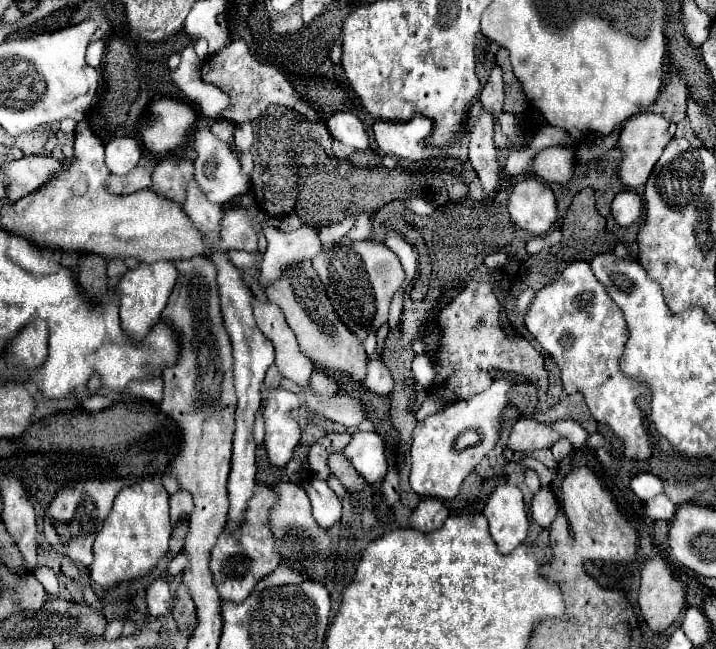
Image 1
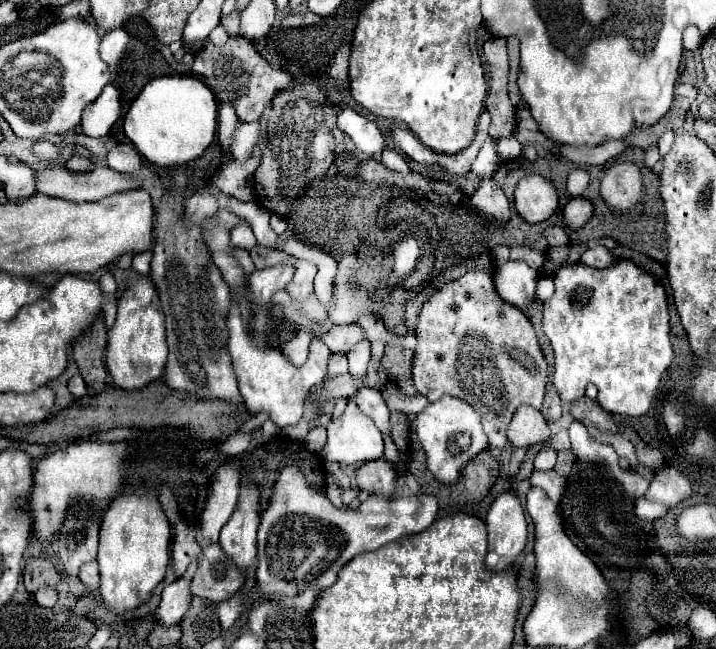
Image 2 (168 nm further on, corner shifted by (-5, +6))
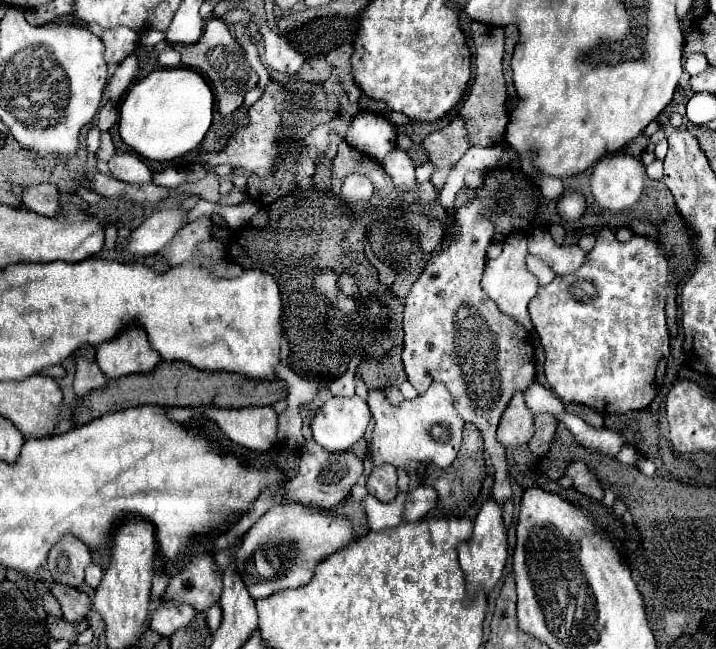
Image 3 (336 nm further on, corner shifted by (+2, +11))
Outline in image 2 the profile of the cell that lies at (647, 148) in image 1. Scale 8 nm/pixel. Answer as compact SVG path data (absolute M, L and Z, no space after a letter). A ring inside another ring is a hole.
M654 143L654 145L650 145L650 147L646 149L646 153L644 153L644 167L654 169L654 165L656 165L658 161L660 161L660 153L658 145Z

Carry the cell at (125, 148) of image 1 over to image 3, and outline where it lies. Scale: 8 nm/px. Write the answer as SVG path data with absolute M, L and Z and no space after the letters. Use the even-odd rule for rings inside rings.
M119 152L109 160L109 170L115 180L127 184L149 184L151 170L143 164L143 160L135 154Z

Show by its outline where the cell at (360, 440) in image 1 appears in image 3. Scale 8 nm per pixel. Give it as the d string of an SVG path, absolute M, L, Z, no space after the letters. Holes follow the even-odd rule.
M359 396L329 398L313 416L313 440L325 450L349 450L355 446L369 424L369 406Z

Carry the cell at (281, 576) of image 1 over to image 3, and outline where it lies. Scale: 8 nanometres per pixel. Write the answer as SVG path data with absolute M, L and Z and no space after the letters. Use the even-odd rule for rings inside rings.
M213 604L213 606L205 612L205 616L207 616L207 626L211 628L211 632L215 632L215 630L219 628L219 624L221 624L221 610L219 610L219 604Z

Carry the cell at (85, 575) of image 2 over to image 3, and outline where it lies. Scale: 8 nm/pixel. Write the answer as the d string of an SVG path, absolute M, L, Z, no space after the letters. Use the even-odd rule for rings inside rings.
M91 564L91 566L85 570L85 582L87 582L91 588L97 588L99 582L101 582L101 578L103 578L103 570L101 570L101 566Z

